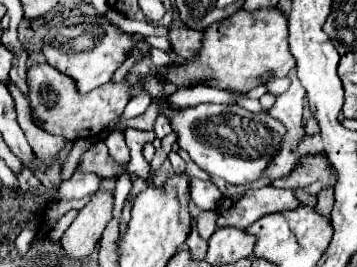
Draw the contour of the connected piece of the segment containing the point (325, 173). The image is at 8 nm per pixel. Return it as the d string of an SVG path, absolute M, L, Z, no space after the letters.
M316 154L312 158L304 156L300 160L300 166L296 166L292 170L292 174L288 174L286 178L274 180L272 186L276 188L304 188L310 194L318 194L322 188L334 184L336 178L332 178L332 166L328 166L328 160L322 154Z

